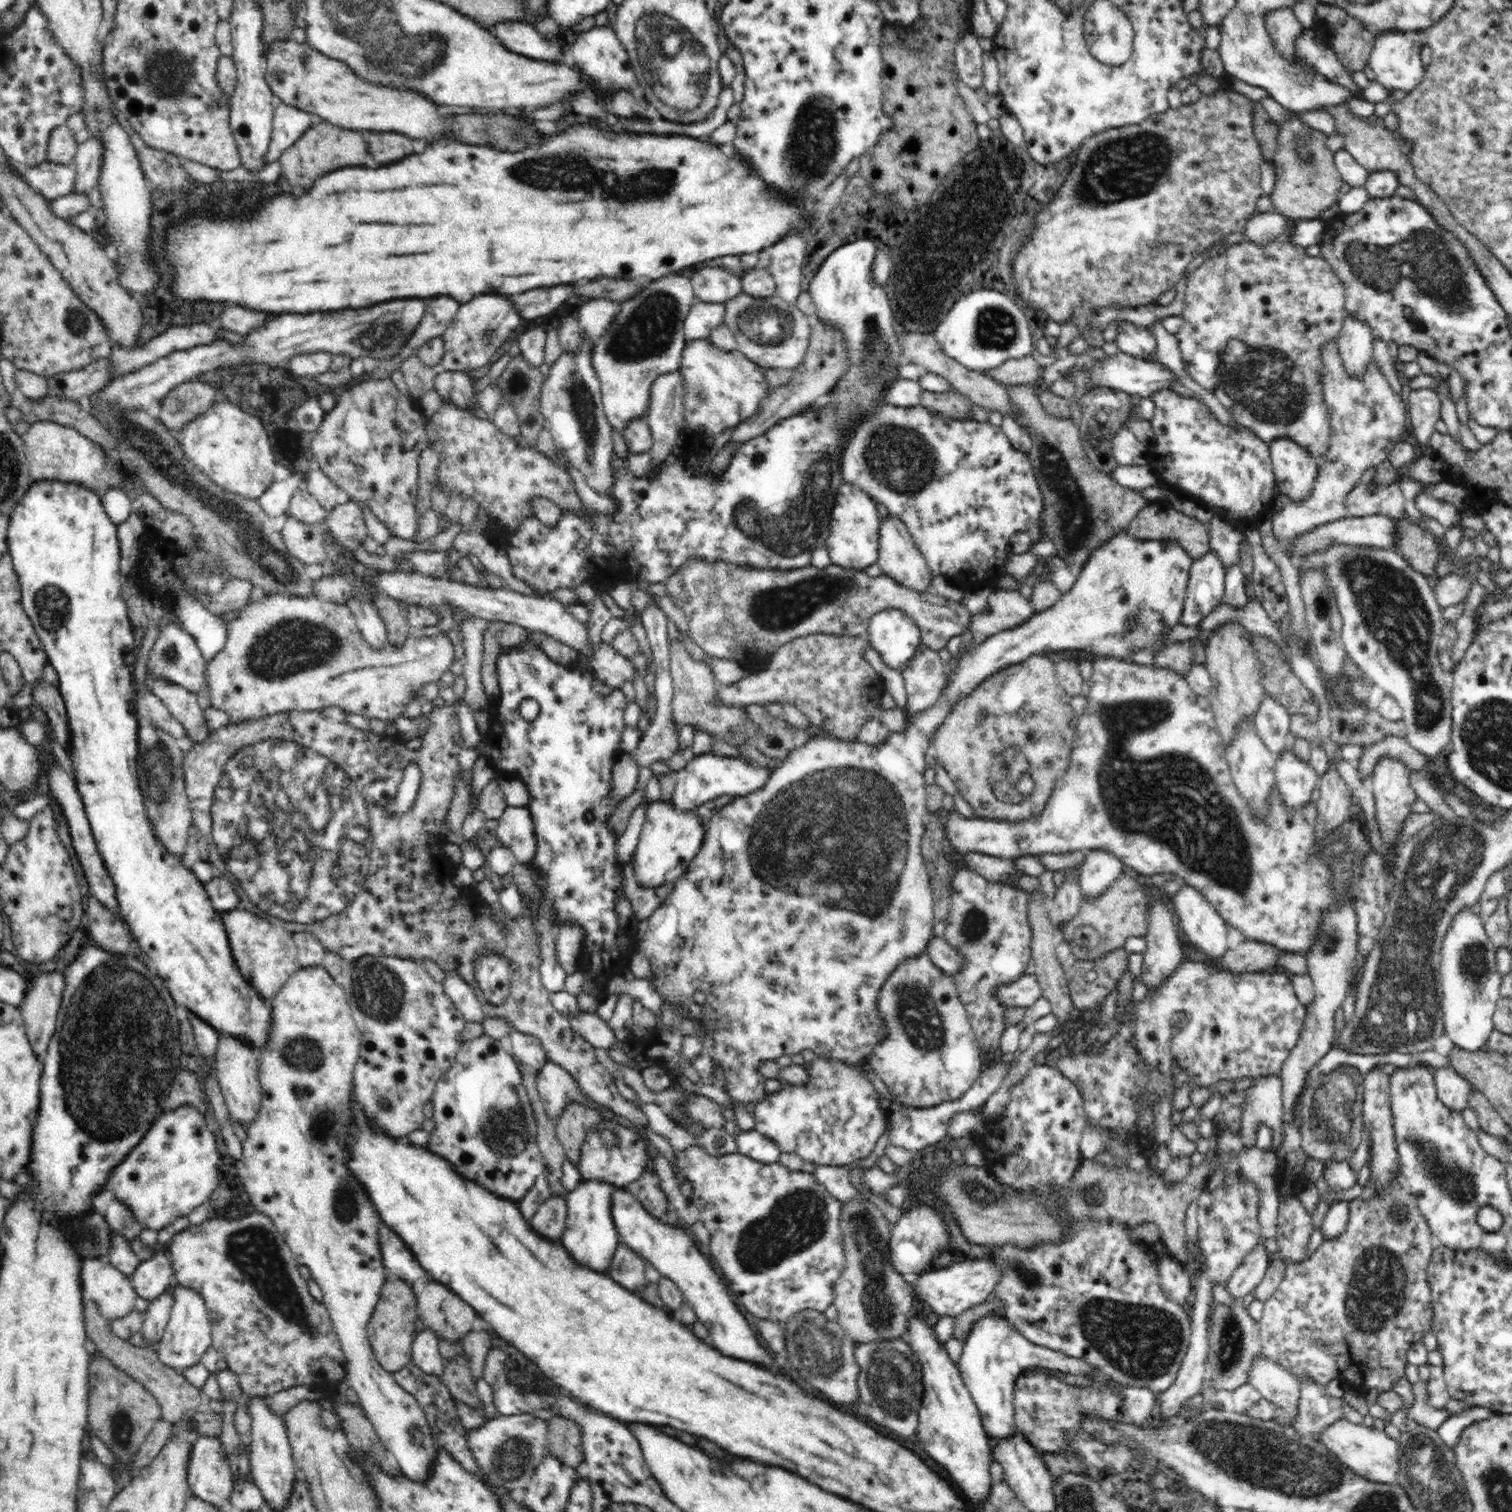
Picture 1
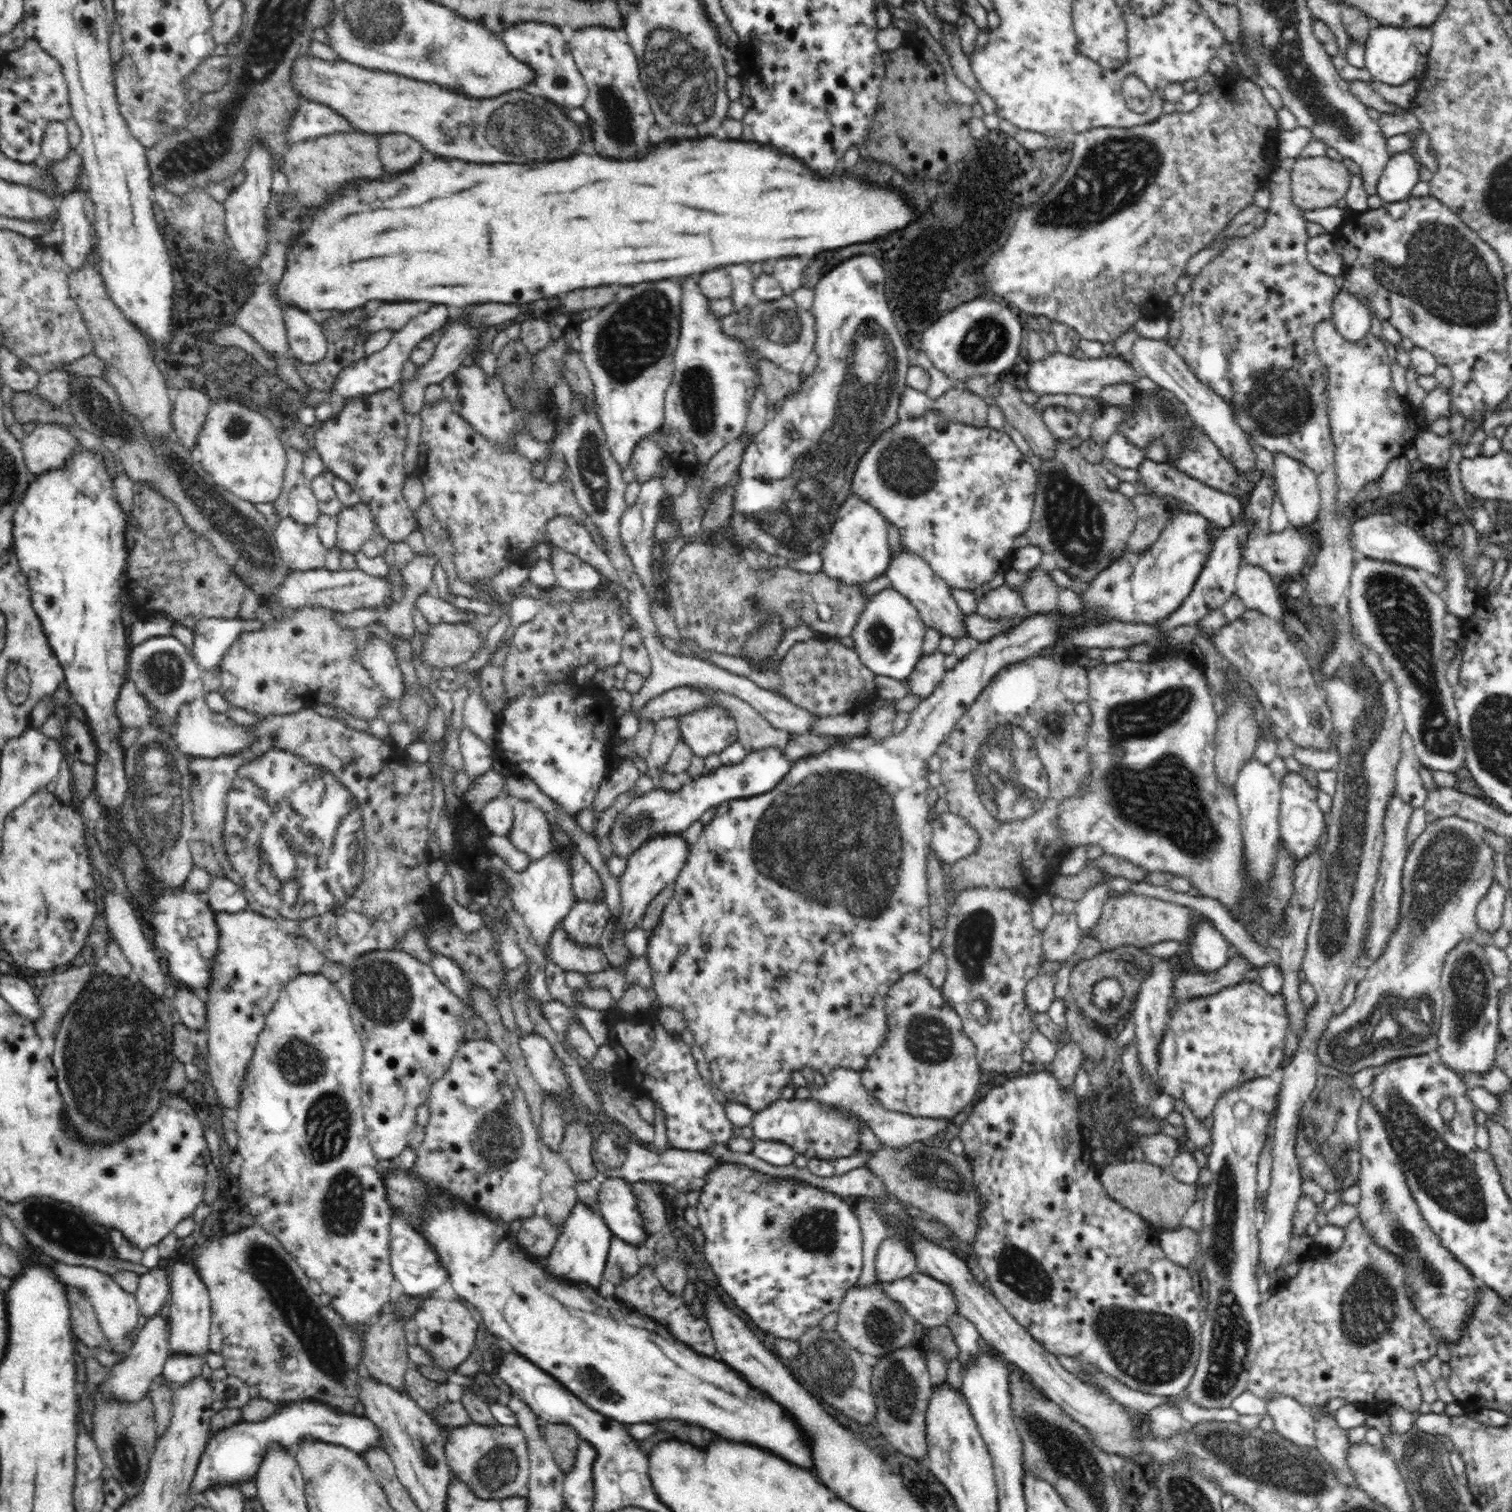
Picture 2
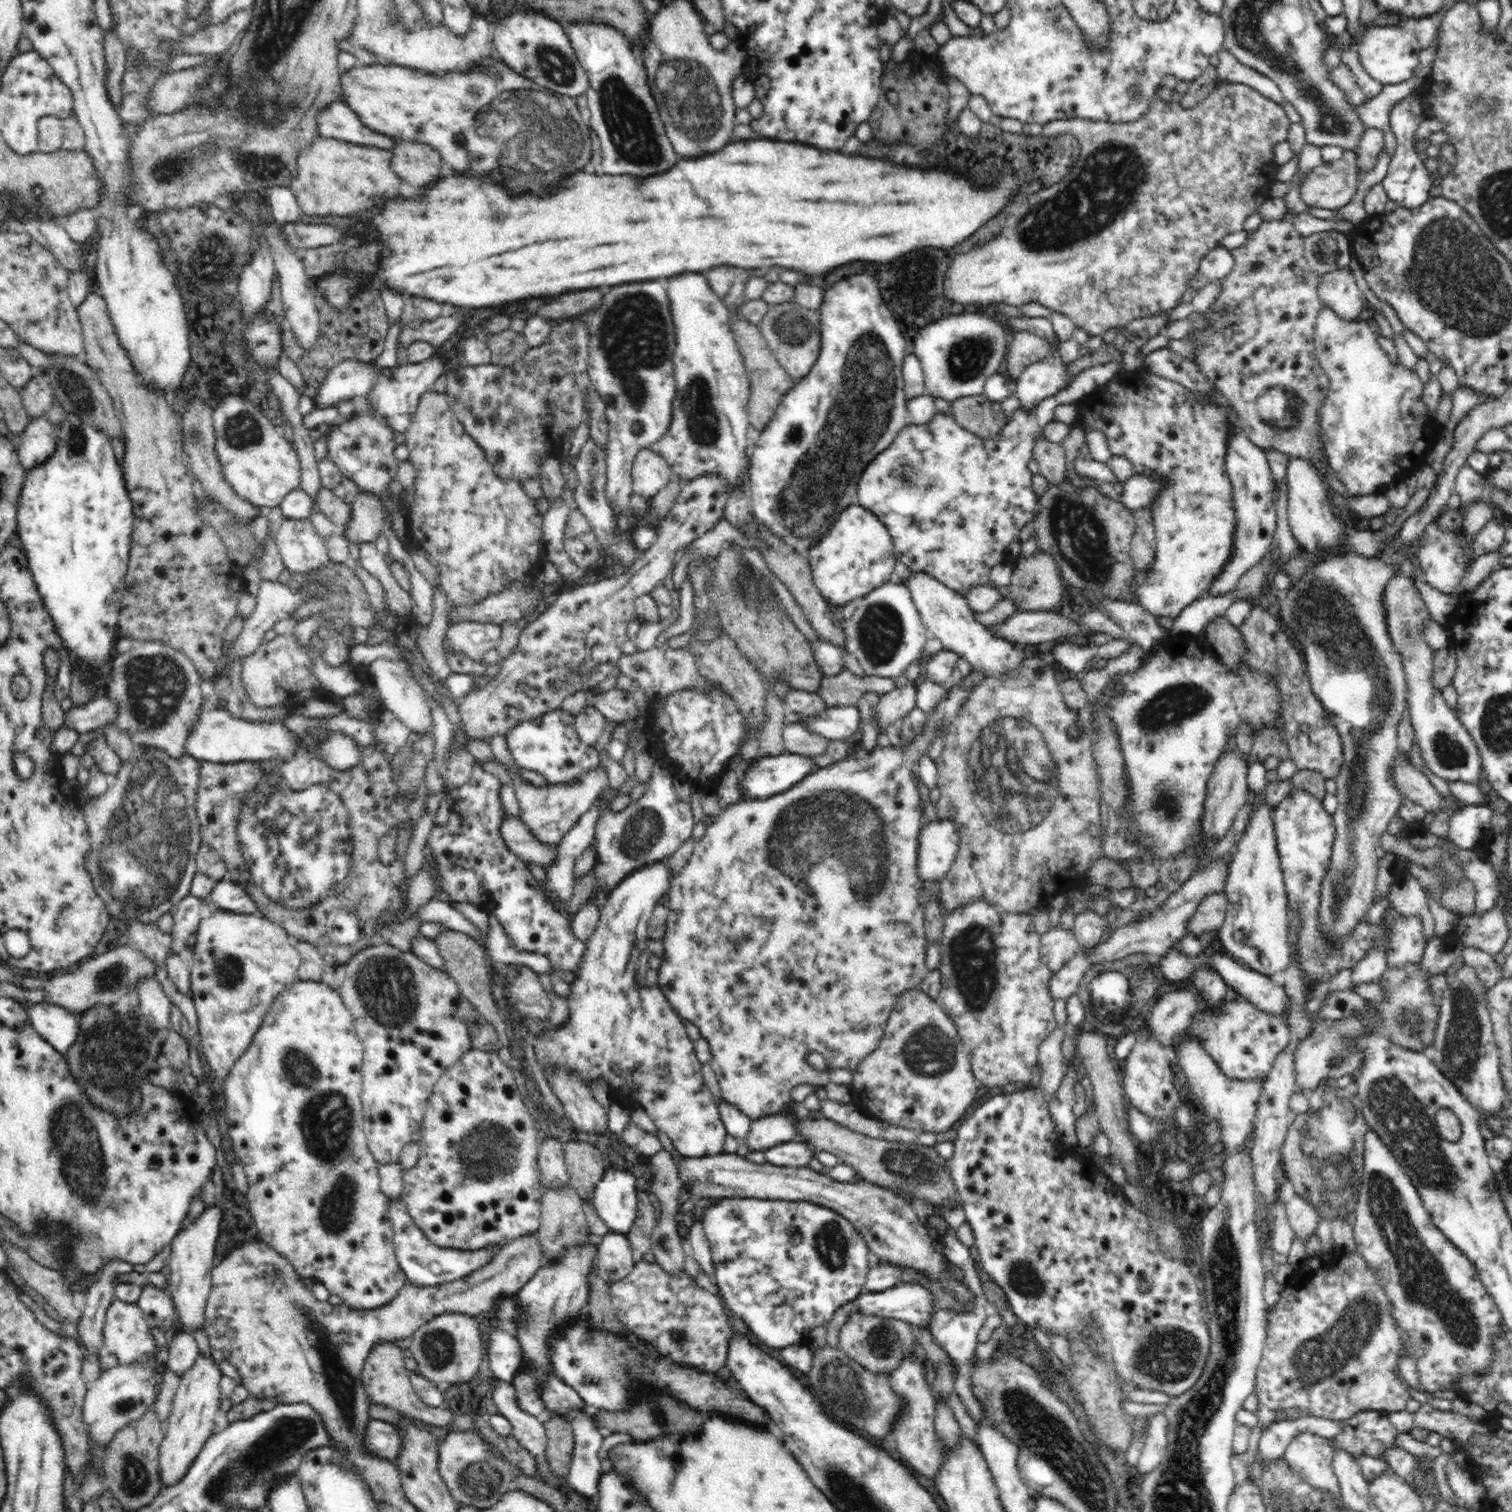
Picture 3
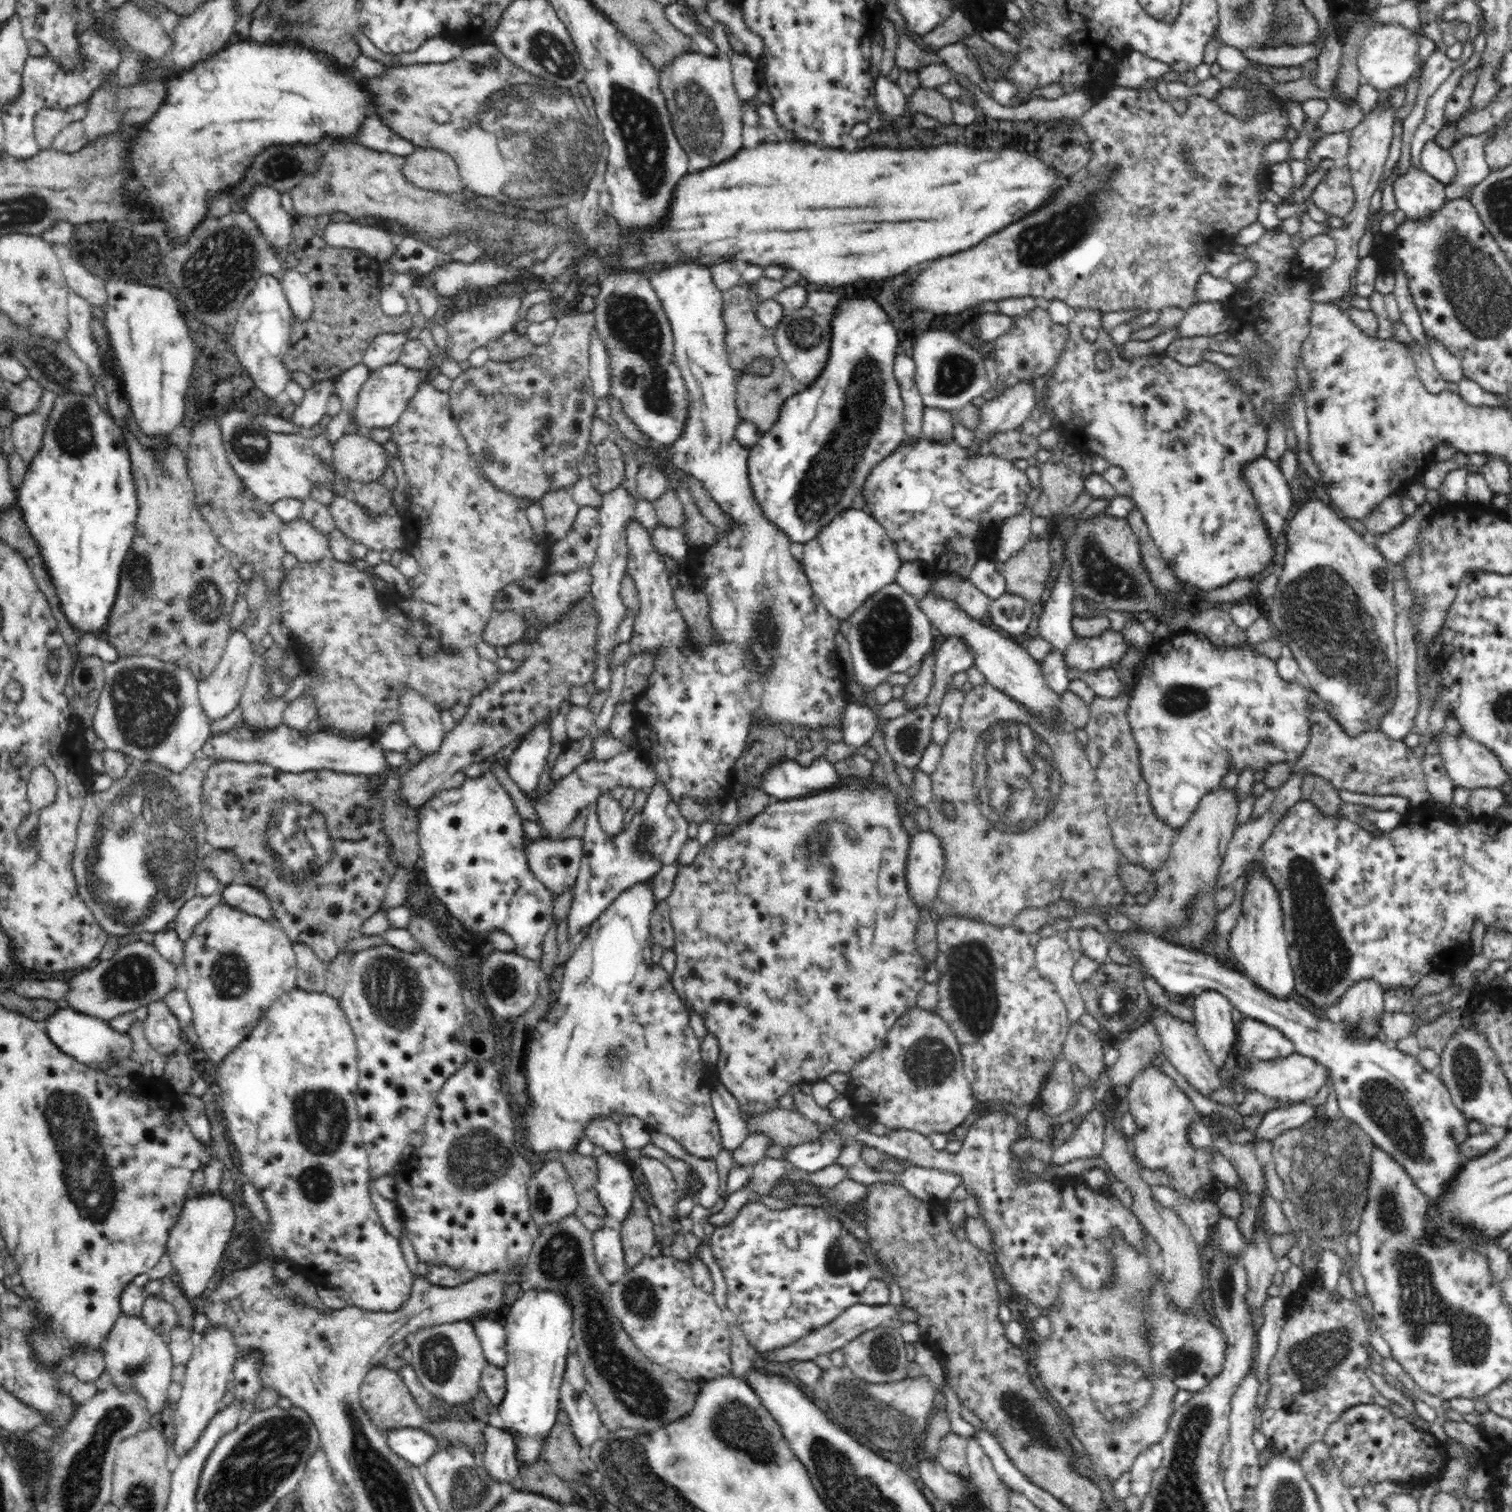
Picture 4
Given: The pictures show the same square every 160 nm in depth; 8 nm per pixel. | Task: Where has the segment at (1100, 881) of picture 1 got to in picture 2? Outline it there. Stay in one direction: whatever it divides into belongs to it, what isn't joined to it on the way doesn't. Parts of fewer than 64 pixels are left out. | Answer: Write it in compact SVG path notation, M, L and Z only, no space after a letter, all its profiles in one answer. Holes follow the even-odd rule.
M1105 874L1105 880L1102 883L1090 888L1081 900L1072 904L1081 931L1092 930L1092 926L1096 926L1101 918L1102 910L1109 898L1112 878L1109 874Z

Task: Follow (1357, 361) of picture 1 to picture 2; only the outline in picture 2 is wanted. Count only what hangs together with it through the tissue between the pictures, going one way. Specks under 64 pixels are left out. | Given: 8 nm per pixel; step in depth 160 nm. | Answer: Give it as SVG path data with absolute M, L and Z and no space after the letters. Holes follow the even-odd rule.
M1338 289L1333 298L1331 320L1336 330L1346 339L1355 343L1370 330L1370 310L1350 291Z

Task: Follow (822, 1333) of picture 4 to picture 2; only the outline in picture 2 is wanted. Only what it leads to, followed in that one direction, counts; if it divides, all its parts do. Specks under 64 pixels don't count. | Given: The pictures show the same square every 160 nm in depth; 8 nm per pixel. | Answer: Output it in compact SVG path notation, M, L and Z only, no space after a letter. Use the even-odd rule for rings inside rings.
M922 1273L885 1284L885 1295L902 1305L908 1314L924 1328L945 1324L957 1312L957 1302L951 1287Z

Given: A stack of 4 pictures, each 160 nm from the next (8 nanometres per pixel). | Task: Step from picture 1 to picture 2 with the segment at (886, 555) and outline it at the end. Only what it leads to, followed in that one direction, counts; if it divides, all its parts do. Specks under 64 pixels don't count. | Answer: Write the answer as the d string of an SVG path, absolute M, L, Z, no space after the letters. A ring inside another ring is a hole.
M900 546L897 553L890 554L888 564L884 574L890 580L891 587L906 597L917 608L927 628L934 627L943 636L950 636L955 640L968 636L966 627L964 627L965 613L958 607L958 603L954 601L947 582L931 569L931 566L924 558Z

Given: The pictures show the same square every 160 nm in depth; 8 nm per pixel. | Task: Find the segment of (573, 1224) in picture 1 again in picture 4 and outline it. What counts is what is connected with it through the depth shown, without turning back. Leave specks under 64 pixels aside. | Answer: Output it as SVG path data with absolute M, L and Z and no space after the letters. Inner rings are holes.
M524 1290L511 1304L505 1317L507 1330L508 1362L506 1374L506 1396L497 1406L504 1421L502 1430L516 1439L515 1452L519 1464L534 1464L541 1458L544 1438L556 1423L558 1402L561 1398L570 1338L573 1337L573 1316L565 1294L557 1290Z

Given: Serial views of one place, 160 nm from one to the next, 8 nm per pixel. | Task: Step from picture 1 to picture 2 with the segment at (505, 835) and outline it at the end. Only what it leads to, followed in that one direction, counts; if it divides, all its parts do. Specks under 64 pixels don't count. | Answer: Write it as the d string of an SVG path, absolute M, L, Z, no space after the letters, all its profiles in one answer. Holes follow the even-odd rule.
M513 800L512 828L508 832L511 843L525 852L530 860L538 860L552 853L552 822L547 813L532 802Z

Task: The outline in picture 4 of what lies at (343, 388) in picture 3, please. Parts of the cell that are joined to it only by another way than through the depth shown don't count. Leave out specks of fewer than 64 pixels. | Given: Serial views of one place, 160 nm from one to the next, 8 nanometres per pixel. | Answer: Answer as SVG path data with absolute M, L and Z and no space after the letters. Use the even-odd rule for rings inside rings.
M323 380L306 389L300 406L296 406L288 423L300 429L309 429L318 424L327 414L328 400L336 395L335 380Z

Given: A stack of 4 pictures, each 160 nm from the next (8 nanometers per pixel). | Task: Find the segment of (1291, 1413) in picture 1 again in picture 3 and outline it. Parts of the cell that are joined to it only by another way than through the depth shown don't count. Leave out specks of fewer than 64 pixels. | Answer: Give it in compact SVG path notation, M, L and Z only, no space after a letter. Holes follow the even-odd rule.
M1308 1432L1297 1434L1288 1444L1283 1458L1306 1484L1332 1495L1336 1505L1344 1504L1338 1477L1332 1471L1334 1448L1331 1439Z

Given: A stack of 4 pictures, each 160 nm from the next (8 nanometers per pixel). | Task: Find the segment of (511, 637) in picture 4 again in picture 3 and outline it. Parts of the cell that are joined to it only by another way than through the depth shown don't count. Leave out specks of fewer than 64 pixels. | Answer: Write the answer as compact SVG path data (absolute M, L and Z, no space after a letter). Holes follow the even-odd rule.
M460 621L450 623L444 632L444 650L450 648L463 652L476 662L483 662L482 657L488 650L499 645L502 627L496 623Z

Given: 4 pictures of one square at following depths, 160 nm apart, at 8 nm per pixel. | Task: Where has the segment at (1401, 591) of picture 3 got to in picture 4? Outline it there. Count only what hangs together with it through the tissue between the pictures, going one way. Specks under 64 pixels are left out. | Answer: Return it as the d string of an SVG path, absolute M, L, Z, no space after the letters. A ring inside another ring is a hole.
M1445 729L1444 732L1433 734L1432 740L1433 745L1431 747L1438 748L1438 752L1442 755L1443 765L1446 767L1446 773L1450 775L1450 780L1457 787L1467 789L1498 788L1504 782L1510 780L1510 775L1502 769L1500 759L1488 747L1476 742L1465 732L1461 731L1458 734L1450 734Z

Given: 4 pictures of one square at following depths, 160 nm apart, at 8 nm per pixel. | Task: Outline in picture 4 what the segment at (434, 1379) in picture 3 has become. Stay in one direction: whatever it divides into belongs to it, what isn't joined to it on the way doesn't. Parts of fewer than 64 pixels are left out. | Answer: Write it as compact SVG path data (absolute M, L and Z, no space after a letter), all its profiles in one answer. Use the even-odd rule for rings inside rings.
M456 1321L417 1330L405 1338L413 1359L410 1365L424 1389L446 1404L456 1406L472 1402L480 1390L482 1370L486 1364L480 1341L472 1322Z

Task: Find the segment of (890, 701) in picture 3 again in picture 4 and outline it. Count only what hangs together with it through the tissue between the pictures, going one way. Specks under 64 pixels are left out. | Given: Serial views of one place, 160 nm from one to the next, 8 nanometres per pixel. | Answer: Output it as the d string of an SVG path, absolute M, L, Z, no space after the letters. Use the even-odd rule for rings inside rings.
M934 652L922 658L918 674L905 684L905 695L900 701L906 703L908 710L923 706L926 697L930 694L934 679Z

